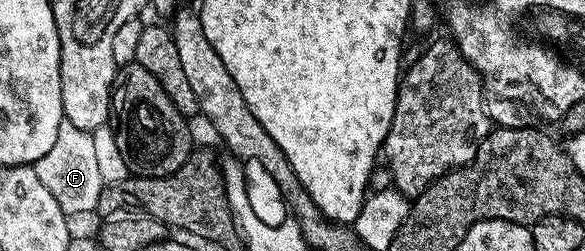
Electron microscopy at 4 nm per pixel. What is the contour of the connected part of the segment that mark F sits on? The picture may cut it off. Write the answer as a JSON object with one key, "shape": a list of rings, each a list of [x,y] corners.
{"shape":[[[63,120],[60,123],[60,131],[56,131],[56,143],[52,143],[48,155],[34,162],[32,167],[36,175],[40,175],[40,183],[44,183],[48,191],[52,191],[52,199],[60,203],[67,215],[93,214],[97,210],[103,183],[96,163],[91,130],[72,127],[72,123]]]}

